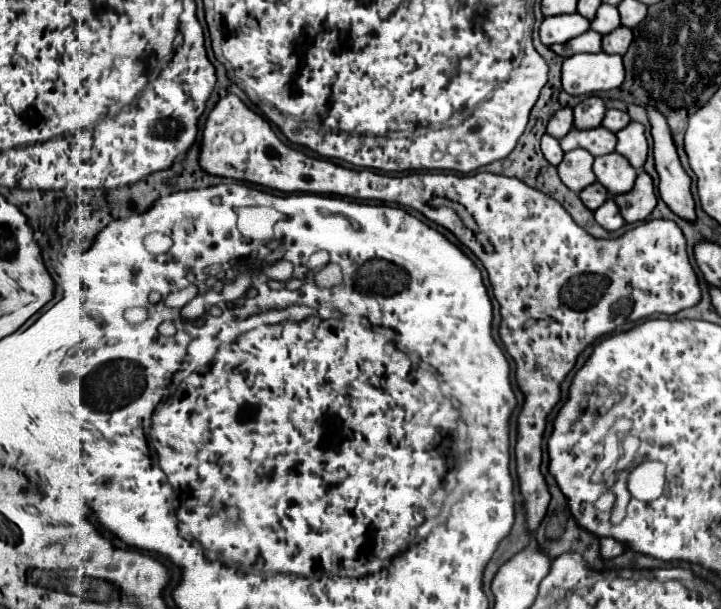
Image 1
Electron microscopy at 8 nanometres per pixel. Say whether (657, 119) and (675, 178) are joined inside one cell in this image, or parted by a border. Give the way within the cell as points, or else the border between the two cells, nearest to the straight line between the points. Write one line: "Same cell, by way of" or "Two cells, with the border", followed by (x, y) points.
Same cell, by way of (662, 172), (673, 180)

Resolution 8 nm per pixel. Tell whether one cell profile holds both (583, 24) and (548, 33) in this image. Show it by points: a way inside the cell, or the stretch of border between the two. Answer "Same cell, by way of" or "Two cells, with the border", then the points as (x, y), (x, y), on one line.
Same cell, by way of (545, 28)

